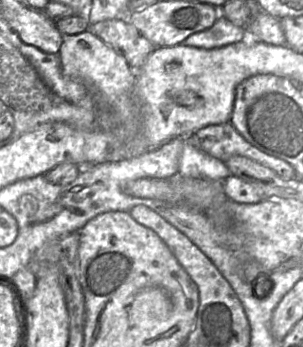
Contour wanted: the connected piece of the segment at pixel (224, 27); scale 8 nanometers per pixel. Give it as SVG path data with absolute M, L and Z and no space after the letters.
M219 16L208 29L188 36L183 44L196 48L214 49L236 42L254 43L252 34L247 28L234 25L224 16Z

